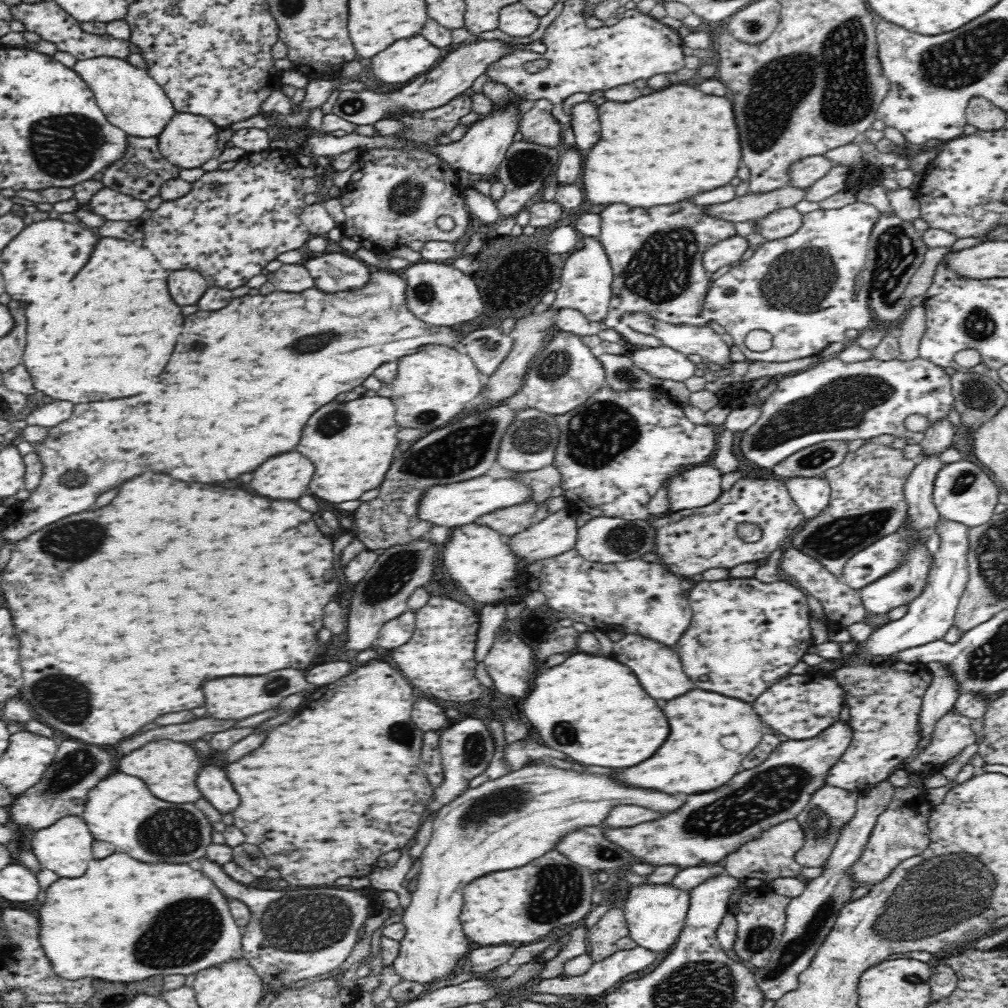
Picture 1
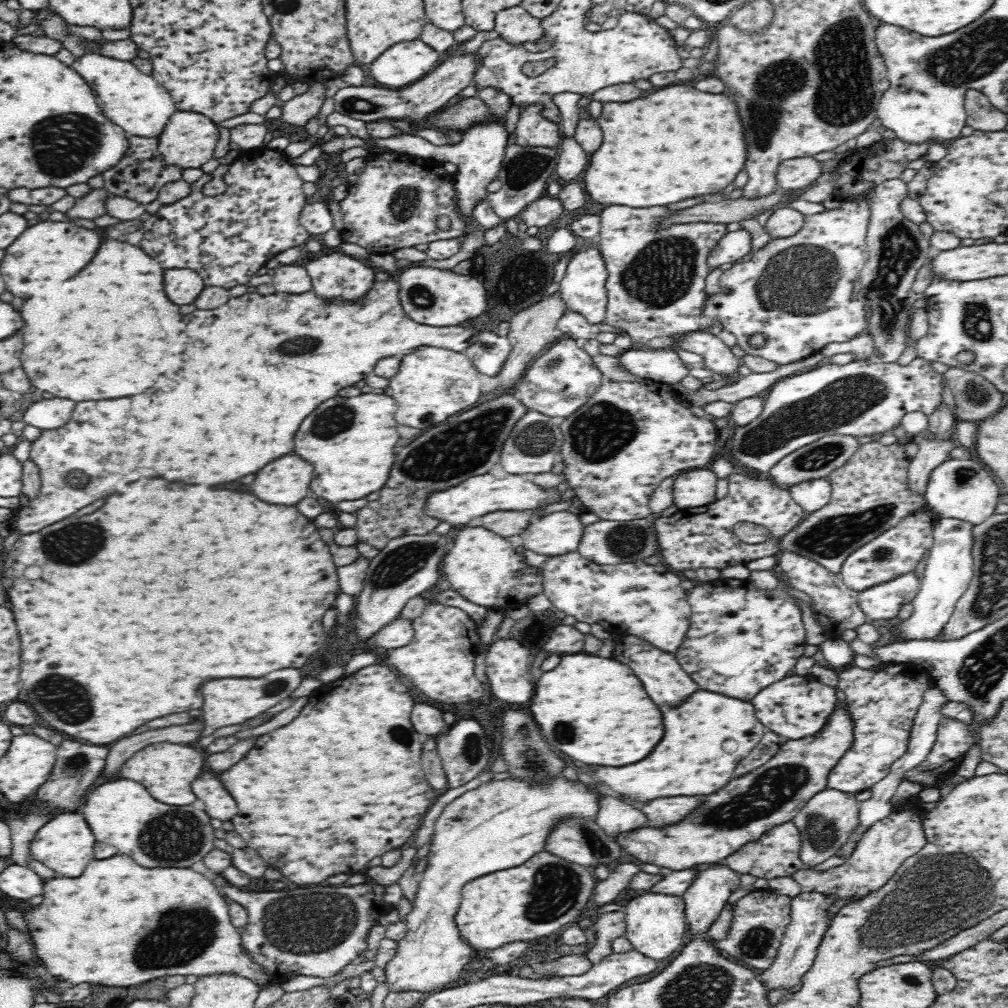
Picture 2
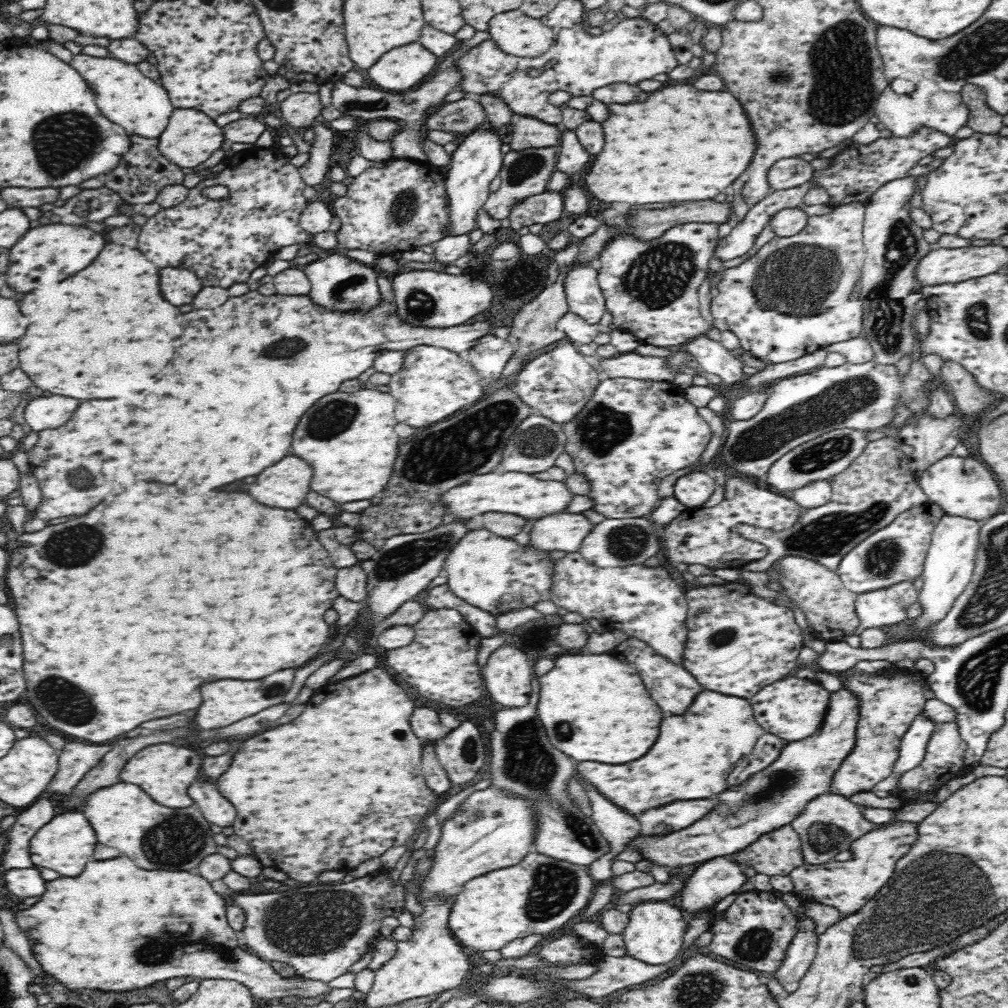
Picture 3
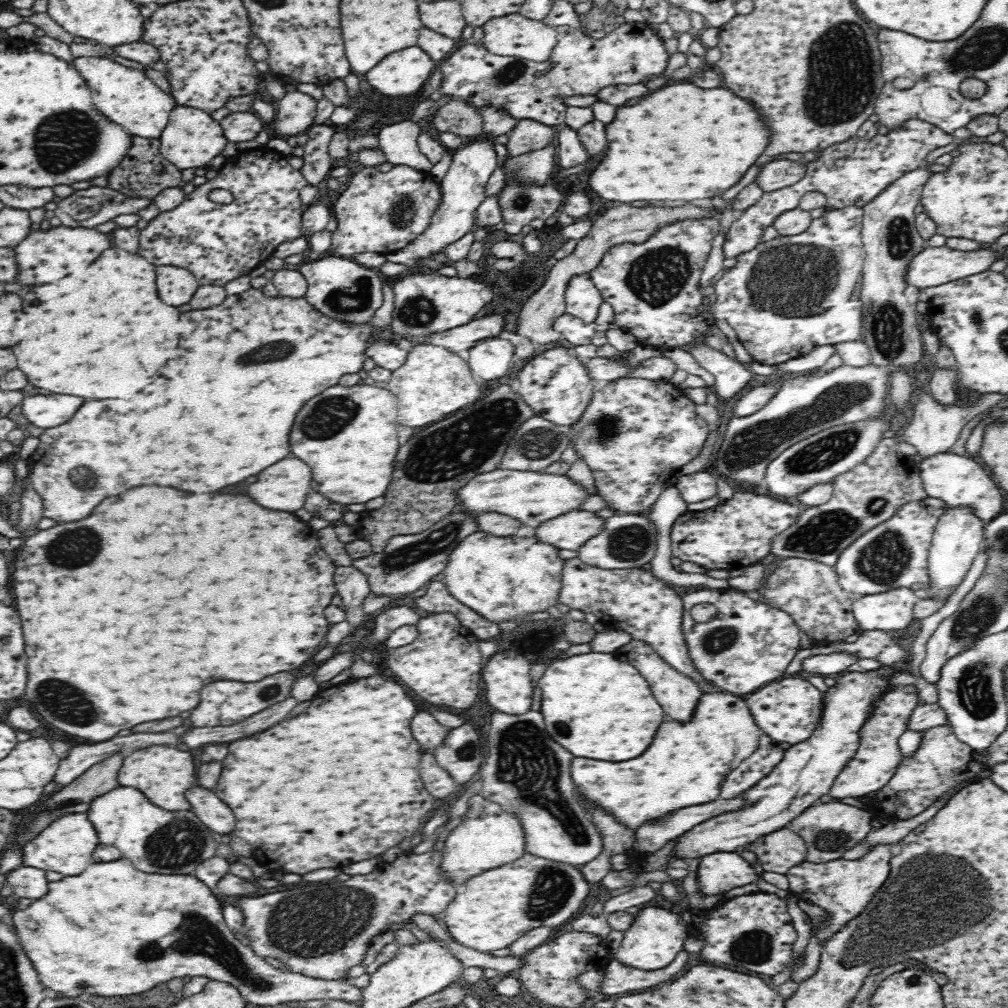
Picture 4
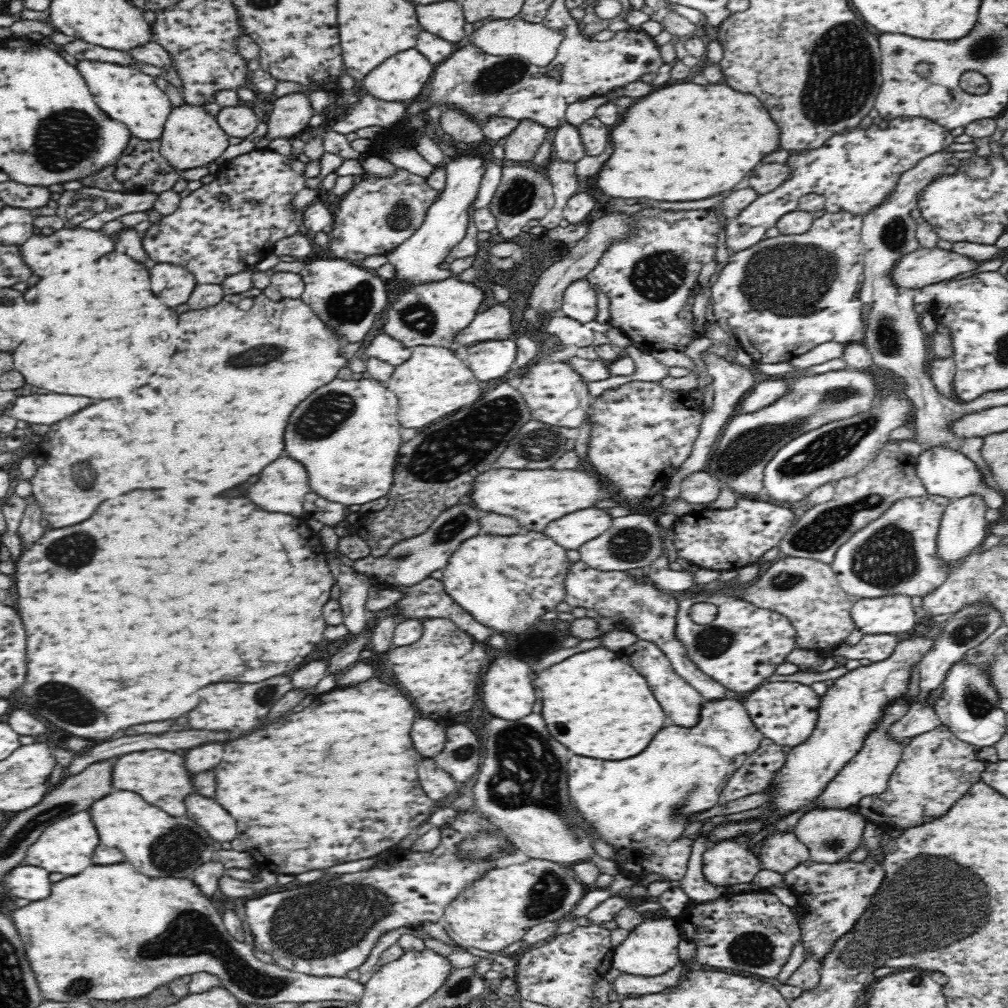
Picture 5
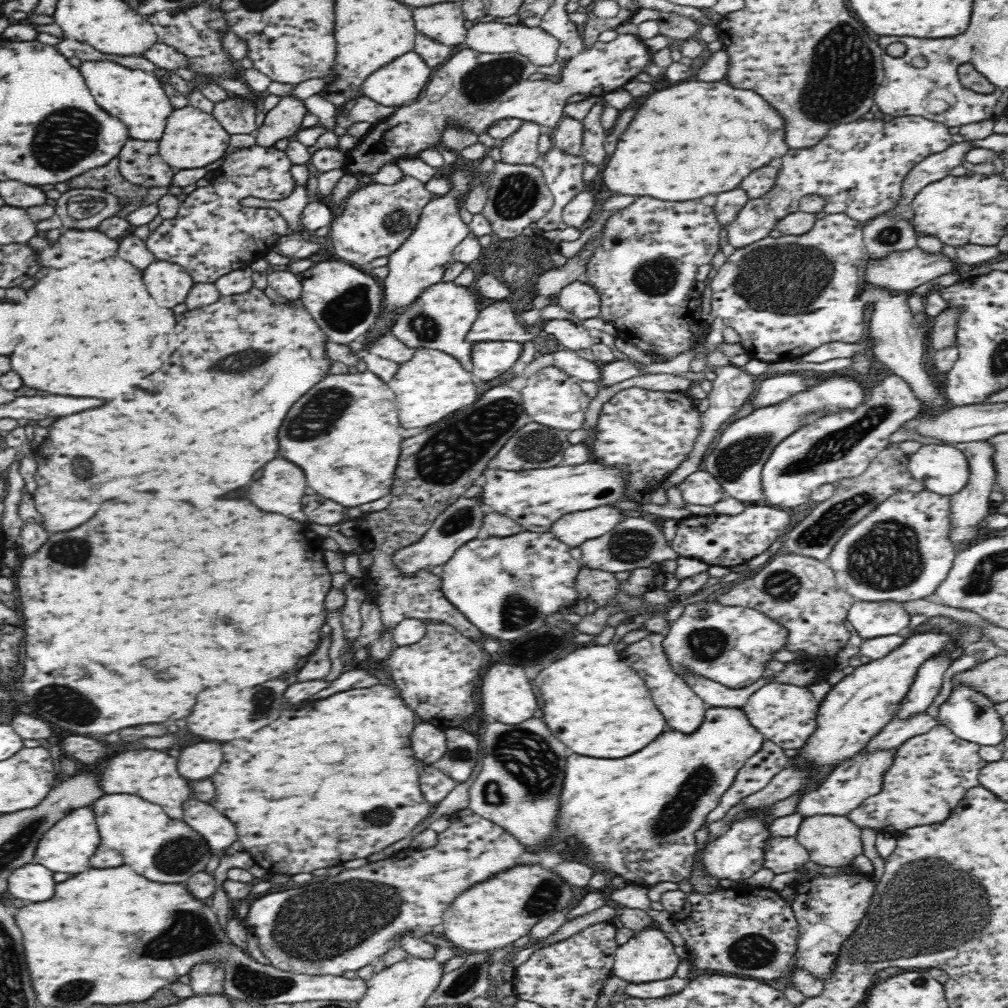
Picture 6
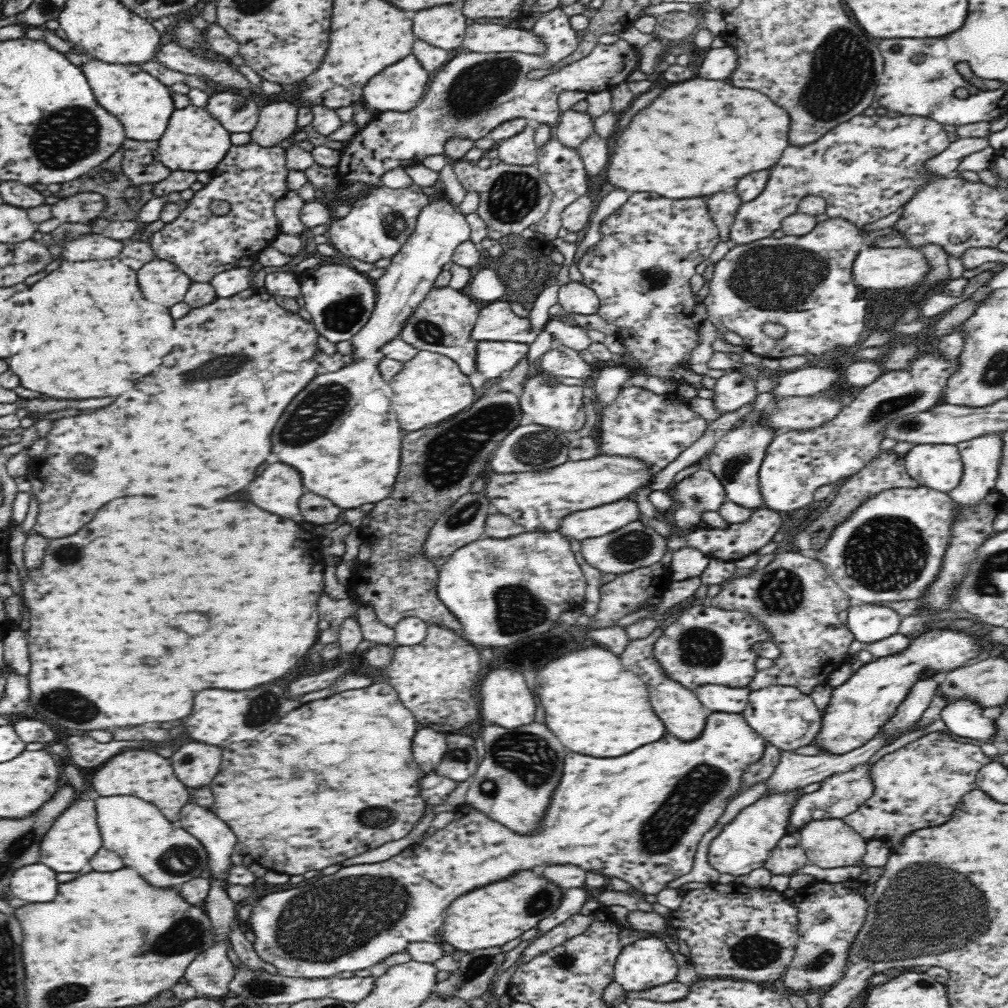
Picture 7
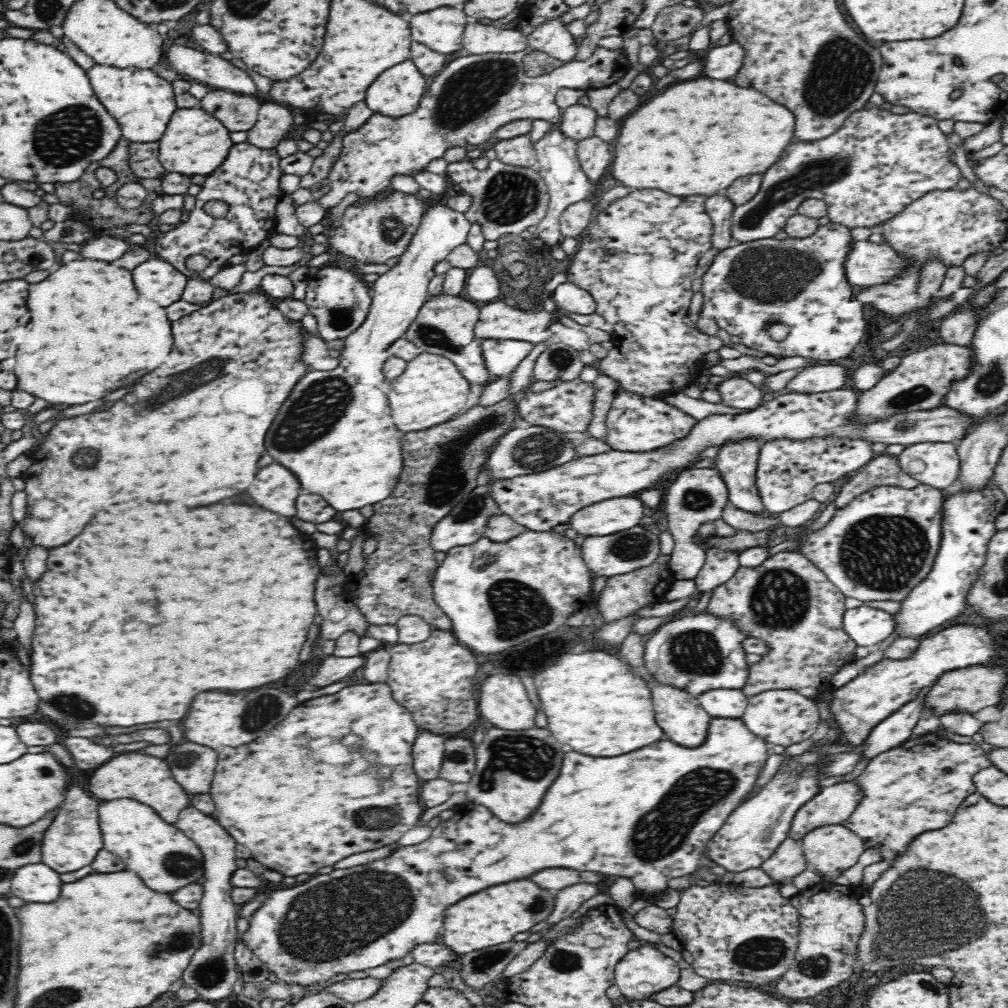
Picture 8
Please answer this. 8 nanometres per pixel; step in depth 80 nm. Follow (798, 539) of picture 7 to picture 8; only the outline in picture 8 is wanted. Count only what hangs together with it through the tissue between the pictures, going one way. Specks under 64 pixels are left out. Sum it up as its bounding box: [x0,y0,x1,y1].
[834,452,919,512]

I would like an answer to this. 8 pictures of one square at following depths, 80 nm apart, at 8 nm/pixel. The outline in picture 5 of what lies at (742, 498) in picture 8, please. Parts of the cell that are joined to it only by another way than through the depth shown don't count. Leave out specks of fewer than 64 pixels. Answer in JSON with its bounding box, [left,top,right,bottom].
[708,369,876,496]

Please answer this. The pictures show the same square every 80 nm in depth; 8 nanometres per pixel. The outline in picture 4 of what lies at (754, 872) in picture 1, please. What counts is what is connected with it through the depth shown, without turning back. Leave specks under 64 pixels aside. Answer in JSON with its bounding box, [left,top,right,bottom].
[749,826,806,875]

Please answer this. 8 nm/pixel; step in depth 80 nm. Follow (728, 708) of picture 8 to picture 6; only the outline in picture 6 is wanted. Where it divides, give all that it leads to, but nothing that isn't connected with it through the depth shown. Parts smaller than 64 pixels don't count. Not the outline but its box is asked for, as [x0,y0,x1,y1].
[679,666,774,709]

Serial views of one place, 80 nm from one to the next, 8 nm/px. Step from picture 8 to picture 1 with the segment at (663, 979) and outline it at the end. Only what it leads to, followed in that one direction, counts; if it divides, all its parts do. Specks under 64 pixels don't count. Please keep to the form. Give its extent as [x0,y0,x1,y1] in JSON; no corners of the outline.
[621,882,690,952]

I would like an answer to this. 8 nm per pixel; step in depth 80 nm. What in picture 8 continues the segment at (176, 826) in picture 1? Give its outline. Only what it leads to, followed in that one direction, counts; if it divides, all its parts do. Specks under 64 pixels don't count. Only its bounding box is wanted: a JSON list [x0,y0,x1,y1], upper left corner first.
[98,798,204,892]

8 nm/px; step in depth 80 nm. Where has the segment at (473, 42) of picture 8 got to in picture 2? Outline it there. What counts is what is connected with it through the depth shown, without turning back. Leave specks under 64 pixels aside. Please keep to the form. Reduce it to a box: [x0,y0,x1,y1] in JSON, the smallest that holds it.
[495,4,544,47]

